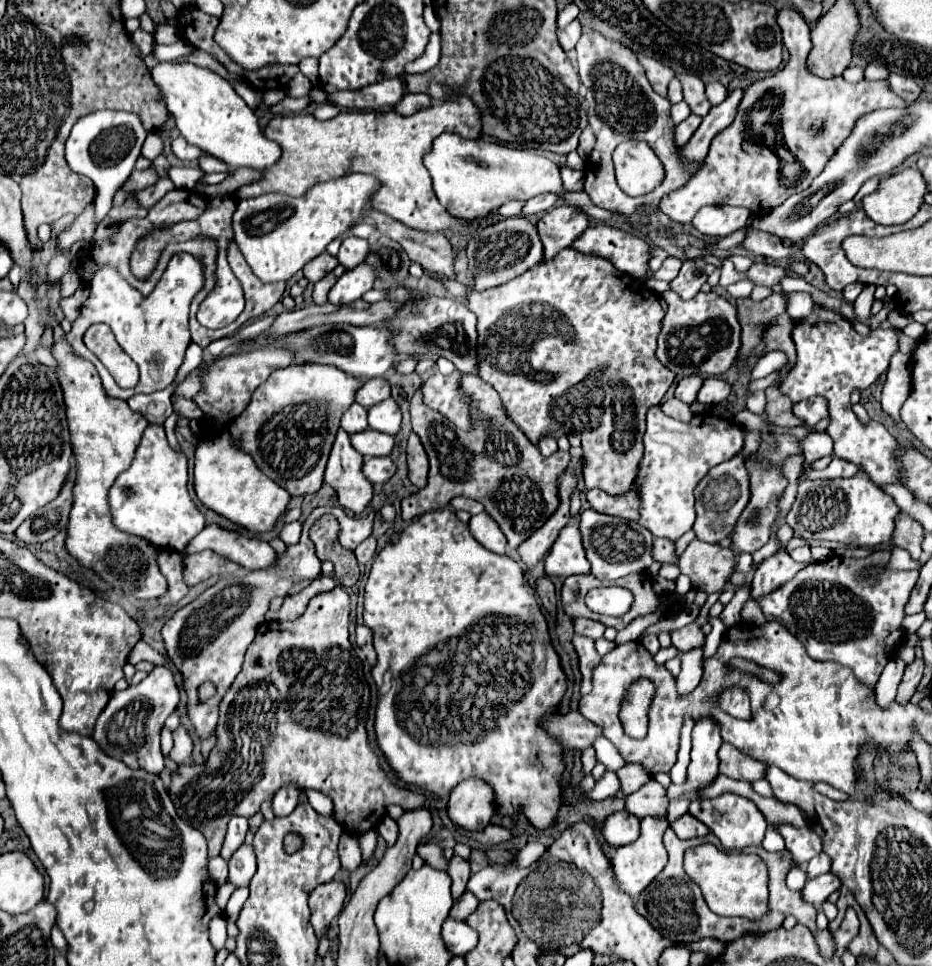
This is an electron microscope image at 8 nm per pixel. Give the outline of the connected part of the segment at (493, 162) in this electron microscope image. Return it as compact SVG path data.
M441 133L433 141L431 151L425 153L423 163L425 163L427 171L431 173L433 189L435 189L439 203L449 211L451 217L461 217L467 221L471 221L473 217L487 217L489 213L497 211L503 203L515 201L515 199L527 201L529 197L535 197L541 193L557 193L561 199L569 197L561 185L559 167L551 159L547 159L535 151L505 147L501 143L489 141L487 137L479 137L477 141L469 141L465 137L457 137L457 133Z

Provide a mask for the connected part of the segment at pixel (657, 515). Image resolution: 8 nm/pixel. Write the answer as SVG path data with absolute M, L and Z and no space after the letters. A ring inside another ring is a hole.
M659 407L647 413L645 455L635 477L641 497L639 525L647 527L655 537L677 541L695 521L693 489L707 475L707 471L727 459L733 459L743 449L743 429L729 419L713 417L709 411L695 415L689 423L663 415ZM647 461L647 465L645 465Z

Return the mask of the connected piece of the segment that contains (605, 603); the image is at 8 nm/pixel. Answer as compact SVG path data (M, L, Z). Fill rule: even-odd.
M597 587L591 589L585 597L585 603L591 611L621 617L629 611L633 601L633 595L629 589L617 589L617 587Z

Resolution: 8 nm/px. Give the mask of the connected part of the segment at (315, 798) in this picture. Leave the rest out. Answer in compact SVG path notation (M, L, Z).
M303 787L299 788L301 789L301 792L307 795L308 802L318 813L321 813L321 815L326 816L330 811L329 813L333 815L333 802L328 799L328 796L313 789L303 789Z

